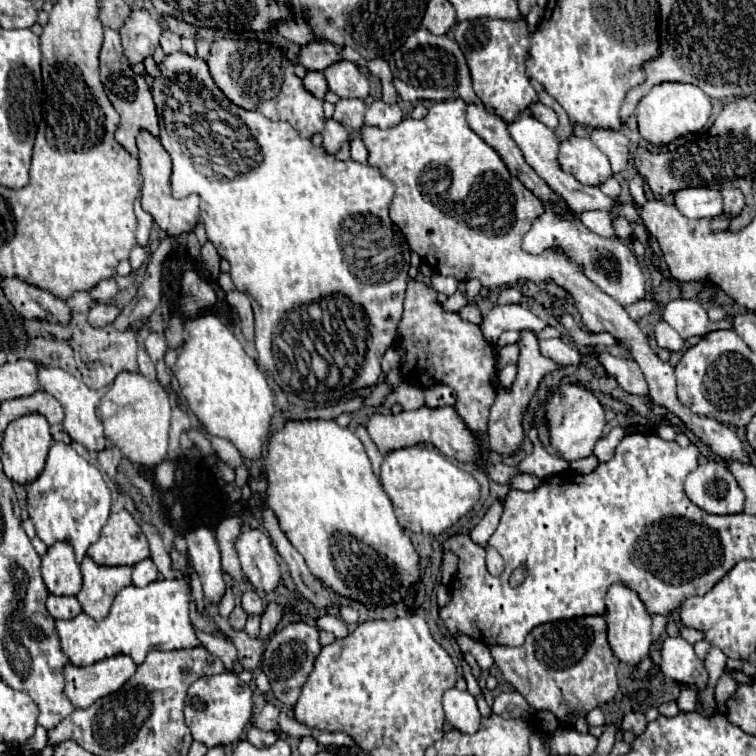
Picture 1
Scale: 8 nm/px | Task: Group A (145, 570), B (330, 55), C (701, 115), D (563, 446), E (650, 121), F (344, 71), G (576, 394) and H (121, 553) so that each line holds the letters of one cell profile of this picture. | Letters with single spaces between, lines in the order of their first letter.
A
B
C E
D G
F
H

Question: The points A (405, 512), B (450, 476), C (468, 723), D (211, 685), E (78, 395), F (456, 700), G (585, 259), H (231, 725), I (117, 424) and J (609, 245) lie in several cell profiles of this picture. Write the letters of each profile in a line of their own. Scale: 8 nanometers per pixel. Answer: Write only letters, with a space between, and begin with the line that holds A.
A B
C F
D H
E
G J
I

